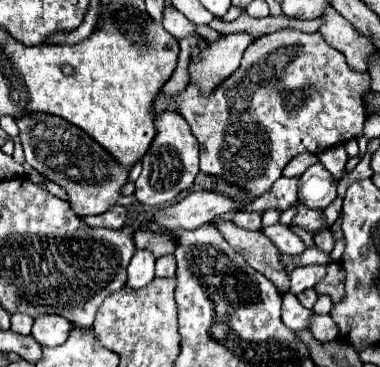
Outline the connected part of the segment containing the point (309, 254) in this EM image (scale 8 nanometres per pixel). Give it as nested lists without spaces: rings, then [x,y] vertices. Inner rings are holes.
[[[312,247],[312,249],[306,249],[302,255],[298,257],[290,257],[290,255],[282,255],[282,263],[288,265],[290,261],[298,261],[298,265],[330,265],[330,255],[320,251],[318,247]]]

